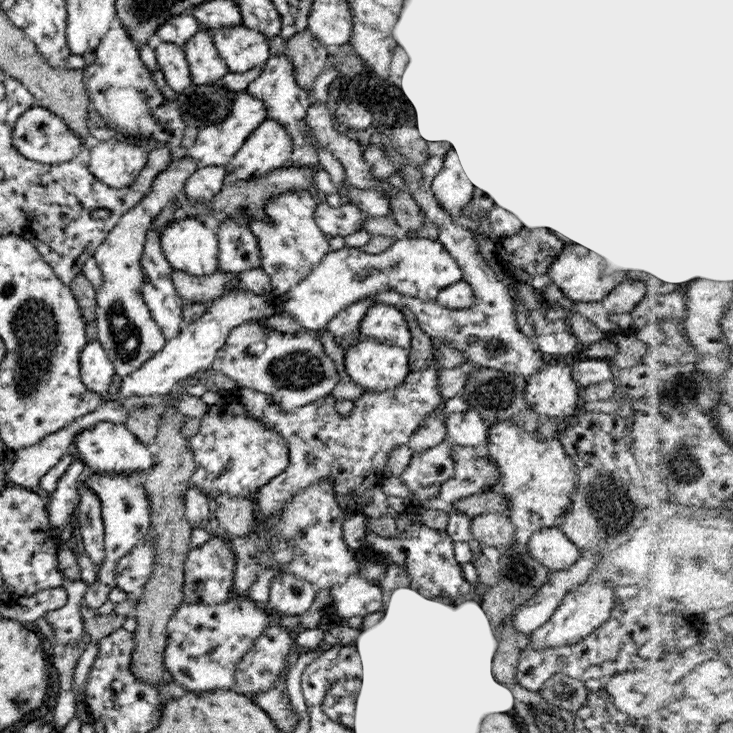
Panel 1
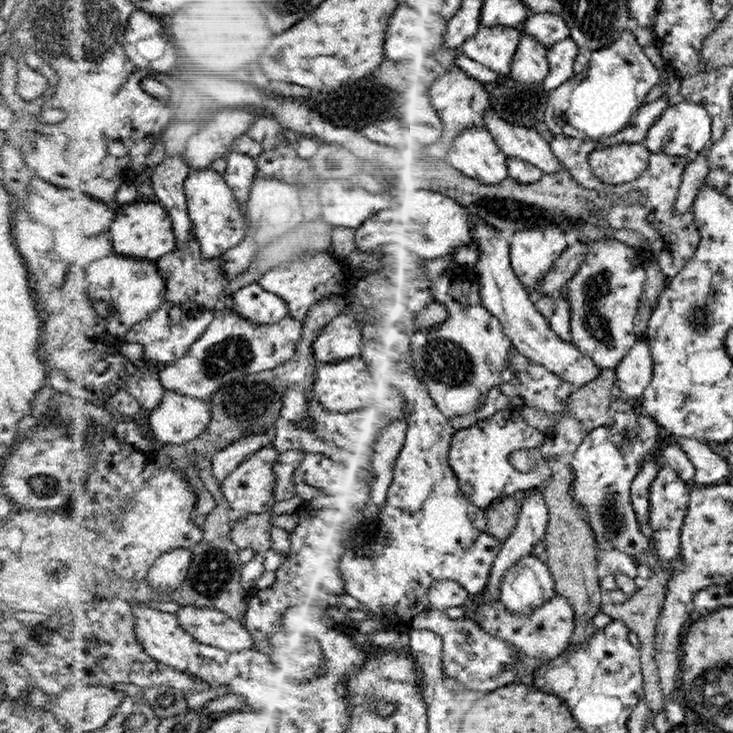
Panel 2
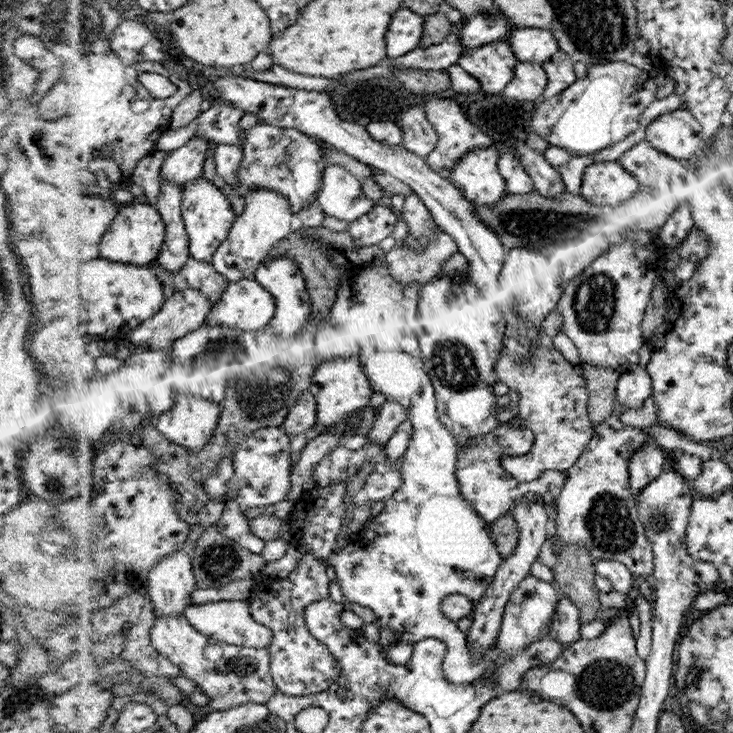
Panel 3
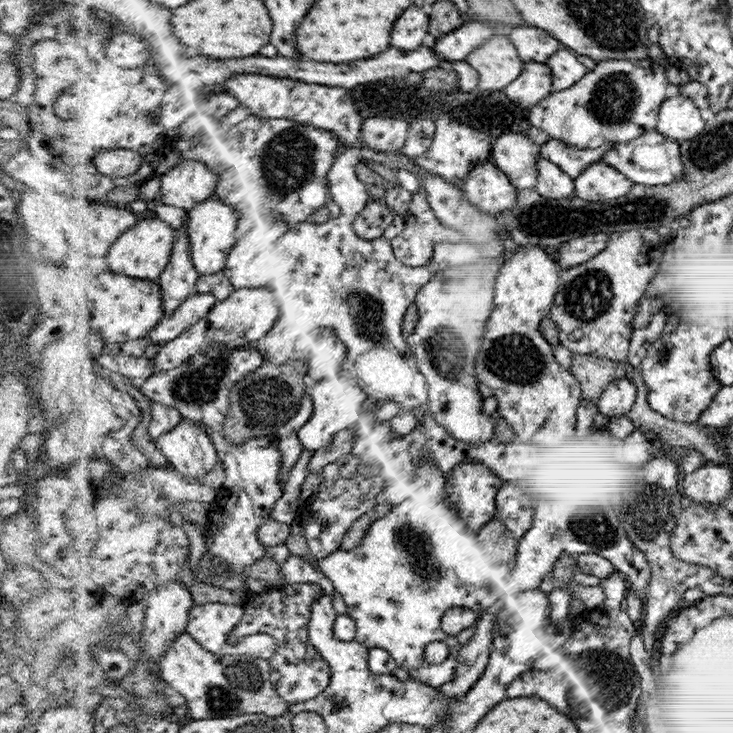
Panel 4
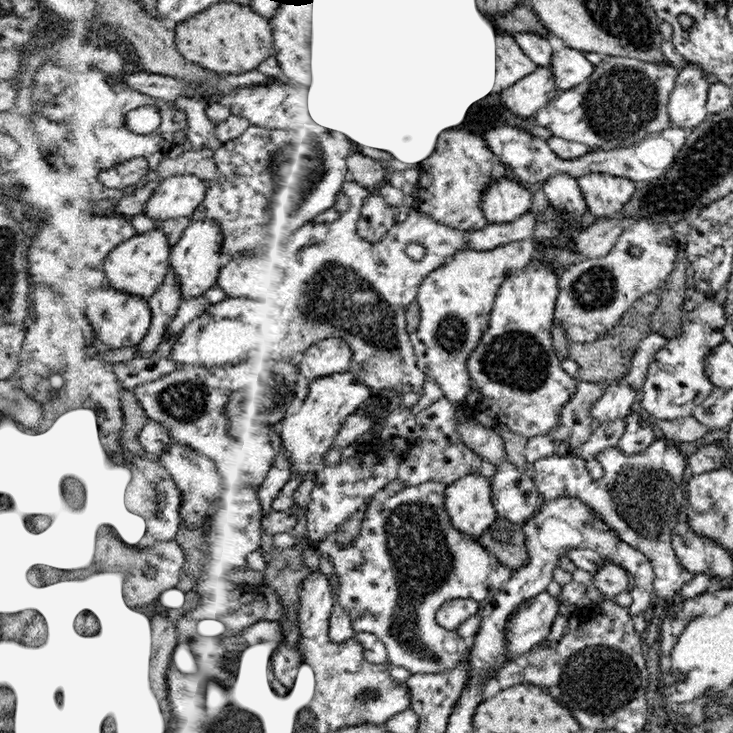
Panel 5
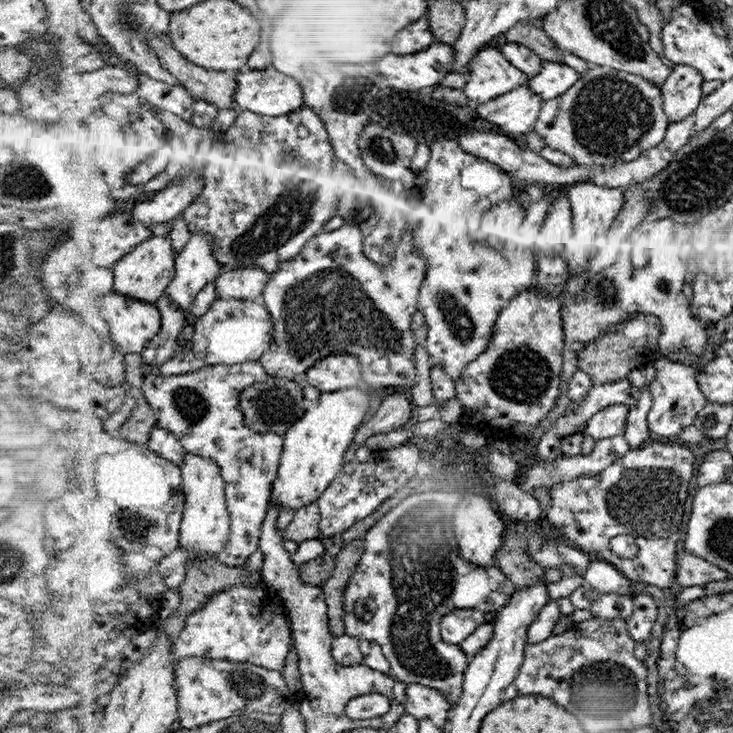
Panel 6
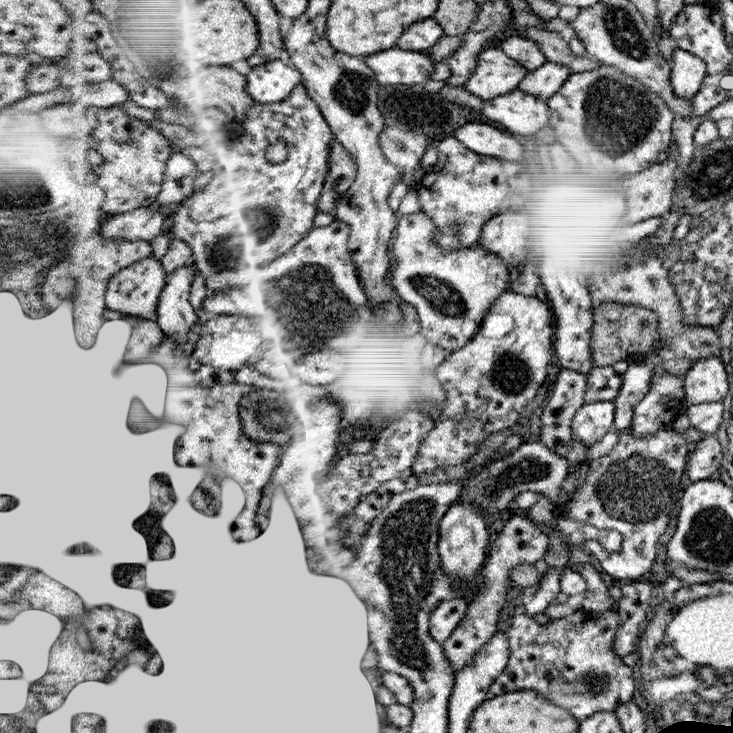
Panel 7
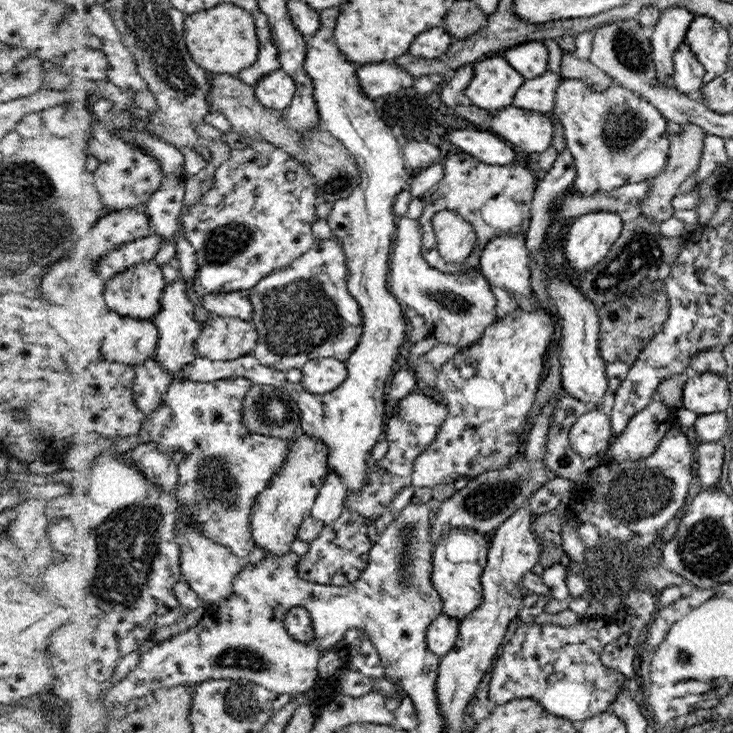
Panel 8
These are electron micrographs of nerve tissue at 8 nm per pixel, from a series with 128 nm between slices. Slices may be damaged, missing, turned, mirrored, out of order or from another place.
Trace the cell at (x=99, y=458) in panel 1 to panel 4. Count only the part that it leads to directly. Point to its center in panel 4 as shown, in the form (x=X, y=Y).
(x=579, y=517)

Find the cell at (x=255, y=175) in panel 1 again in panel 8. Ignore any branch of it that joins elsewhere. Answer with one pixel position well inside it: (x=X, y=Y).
(x=506, y=262)

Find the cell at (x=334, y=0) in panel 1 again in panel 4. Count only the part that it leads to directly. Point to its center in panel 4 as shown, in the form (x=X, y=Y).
(x=412, y=31)

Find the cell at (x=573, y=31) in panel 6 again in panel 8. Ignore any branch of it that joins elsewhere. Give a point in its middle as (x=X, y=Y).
(x=621, y=49)

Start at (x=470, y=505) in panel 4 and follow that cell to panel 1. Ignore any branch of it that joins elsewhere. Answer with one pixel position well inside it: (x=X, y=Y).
(x=234, y=454)

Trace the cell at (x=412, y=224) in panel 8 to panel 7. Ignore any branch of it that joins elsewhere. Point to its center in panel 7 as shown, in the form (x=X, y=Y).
(x=452, y=291)

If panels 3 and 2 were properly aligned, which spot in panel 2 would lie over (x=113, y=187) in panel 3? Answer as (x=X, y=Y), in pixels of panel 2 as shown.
(x=116, y=193)

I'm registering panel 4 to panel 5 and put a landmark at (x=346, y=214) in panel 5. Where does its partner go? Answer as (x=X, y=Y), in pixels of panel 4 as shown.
(x=341, y=217)

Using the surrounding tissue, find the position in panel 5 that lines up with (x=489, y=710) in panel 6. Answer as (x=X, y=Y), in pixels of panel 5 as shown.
(x=483, y=701)

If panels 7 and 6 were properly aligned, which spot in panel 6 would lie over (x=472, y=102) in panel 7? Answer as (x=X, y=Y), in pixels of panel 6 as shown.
(x=466, y=108)

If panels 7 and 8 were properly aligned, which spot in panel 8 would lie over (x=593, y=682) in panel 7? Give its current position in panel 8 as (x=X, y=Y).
(x=595, y=689)

